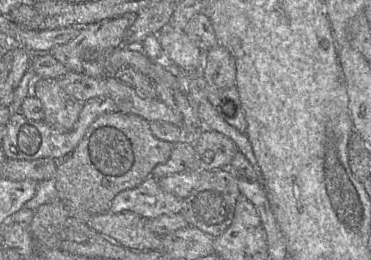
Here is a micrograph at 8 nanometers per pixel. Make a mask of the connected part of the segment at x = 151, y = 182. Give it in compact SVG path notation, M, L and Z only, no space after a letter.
M152 175L139 186L117 194L111 201L109 212L133 212L146 219L181 212L183 199L164 191Z

